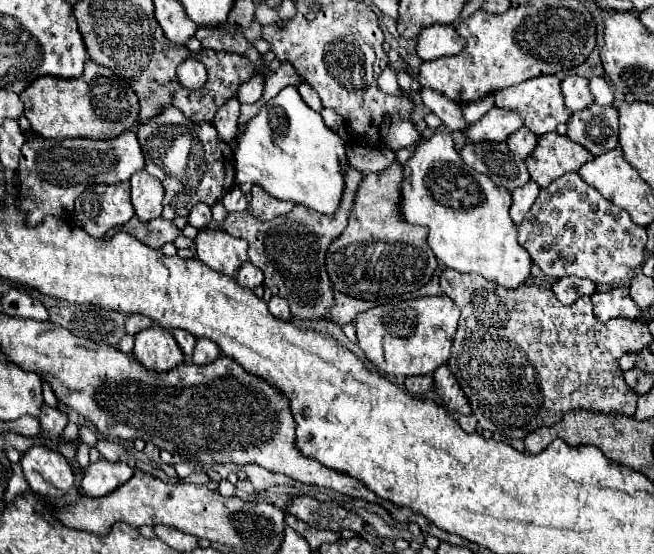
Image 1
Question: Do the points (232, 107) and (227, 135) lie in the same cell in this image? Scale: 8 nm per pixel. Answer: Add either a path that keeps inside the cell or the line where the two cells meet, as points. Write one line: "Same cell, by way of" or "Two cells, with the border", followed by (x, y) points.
Same cell, by way of (233, 121)

